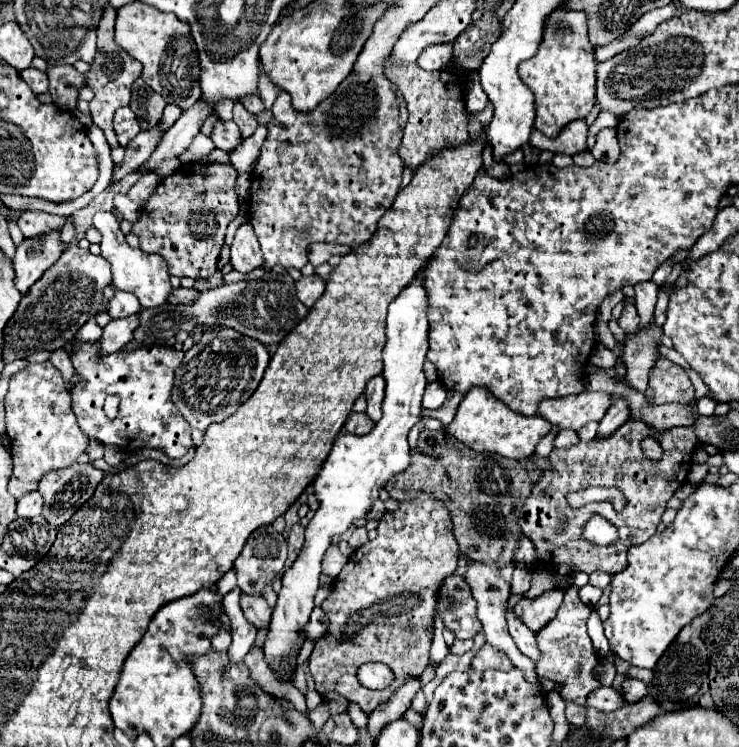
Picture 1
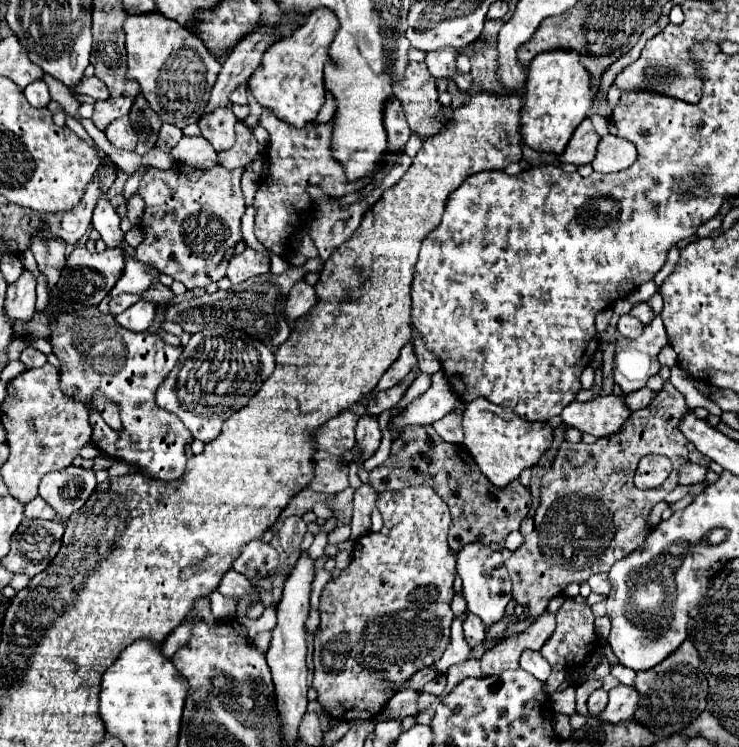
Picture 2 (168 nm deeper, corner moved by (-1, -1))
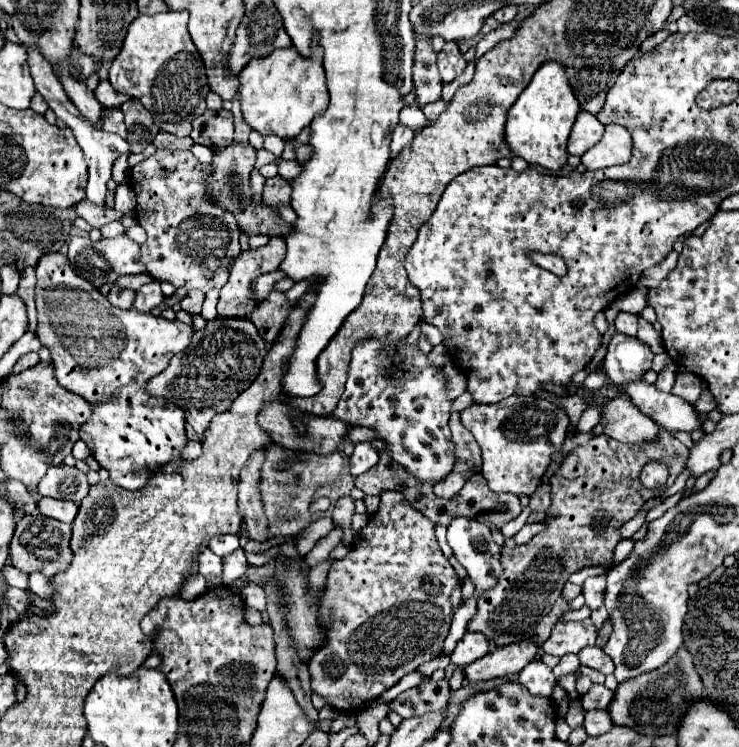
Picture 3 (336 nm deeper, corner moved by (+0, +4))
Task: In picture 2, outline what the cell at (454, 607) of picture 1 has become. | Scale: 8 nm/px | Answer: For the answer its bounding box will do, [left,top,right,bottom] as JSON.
[463,611,485,647]

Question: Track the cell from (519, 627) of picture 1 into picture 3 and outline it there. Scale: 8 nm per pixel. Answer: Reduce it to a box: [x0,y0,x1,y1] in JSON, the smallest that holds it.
[518,660,556,698]

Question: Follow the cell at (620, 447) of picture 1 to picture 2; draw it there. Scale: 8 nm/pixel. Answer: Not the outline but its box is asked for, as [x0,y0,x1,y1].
[505,381,689,617]

